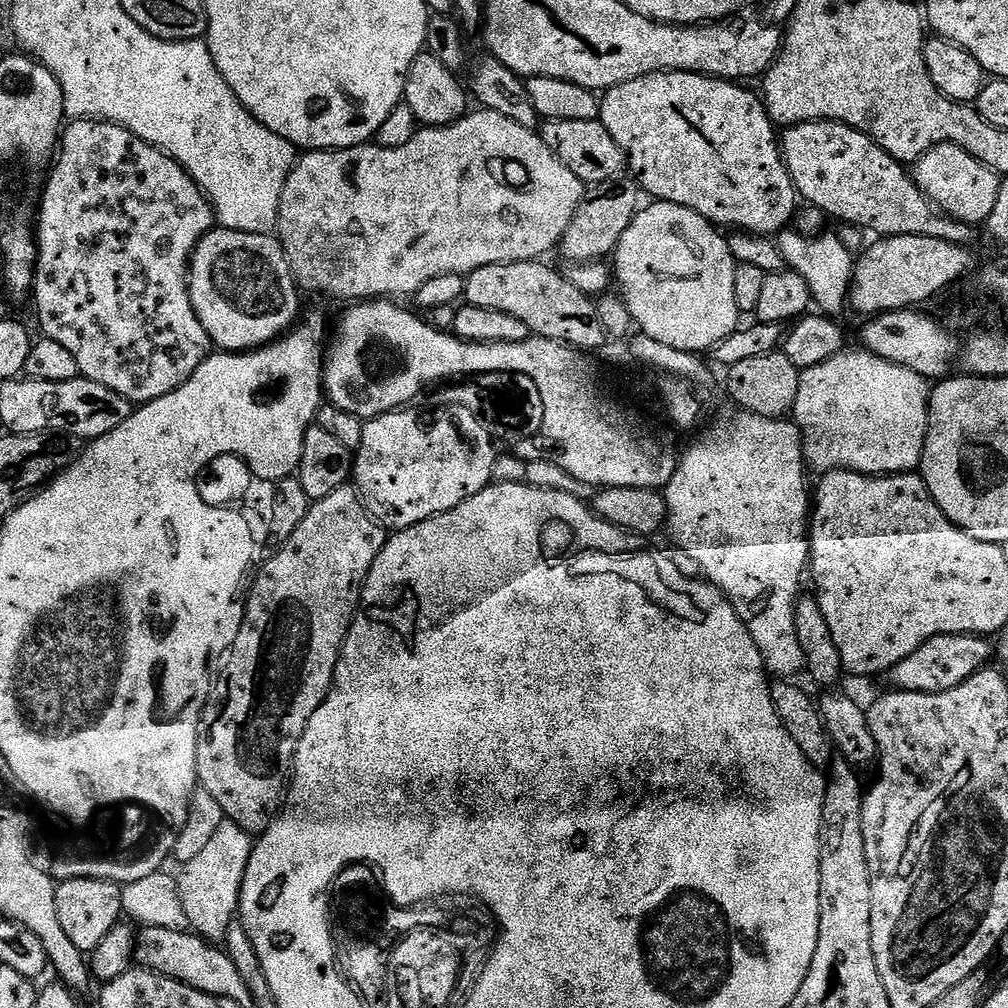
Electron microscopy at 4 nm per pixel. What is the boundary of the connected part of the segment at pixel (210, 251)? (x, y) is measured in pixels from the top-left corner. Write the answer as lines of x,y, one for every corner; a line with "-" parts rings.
213,227
192,252
188,289
194,314
198,314
198,322
202,322
209,341
226,352
251,352
262,348
287,333
301,315
302,292
292,279
284,247
279,239
268,234
259,236

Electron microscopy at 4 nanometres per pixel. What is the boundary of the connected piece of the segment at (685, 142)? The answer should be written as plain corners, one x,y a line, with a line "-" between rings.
655,72
607,89
600,102
599,120
624,151
636,183
652,198
686,206
725,229
772,238
793,223
798,193
784,165
777,125
768,117
763,99
744,88
731,80
699,76
697,72

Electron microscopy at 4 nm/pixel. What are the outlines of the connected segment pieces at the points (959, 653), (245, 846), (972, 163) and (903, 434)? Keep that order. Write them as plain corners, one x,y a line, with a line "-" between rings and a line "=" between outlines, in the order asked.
935,636
930,638
910,658
894,665
886,673
886,680
897,692
945,692
965,684
976,672
989,667
994,656
994,644
986,636
=
225,822
218,834
210,838
210,843
204,847
202,854
198,854
194,862
179,869
182,910
186,910
186,918
191,929
209,942
227,941
228,931
237,923
242,882
246,878
246,866
250,862
253,847
253,837
245,828
=
939,144
915,161
914,179
936,207
969,226
983,225
998,202
1001,177
957,144
=
845,347
844,351
826,358
818,366
810,366
800,373
798,398
790,416
804,438
804,463
816,474
845,468
864,472
867,476
890,476
894,472
916,472
928,429
928,397
930,384
901,364
876,356
863,347

